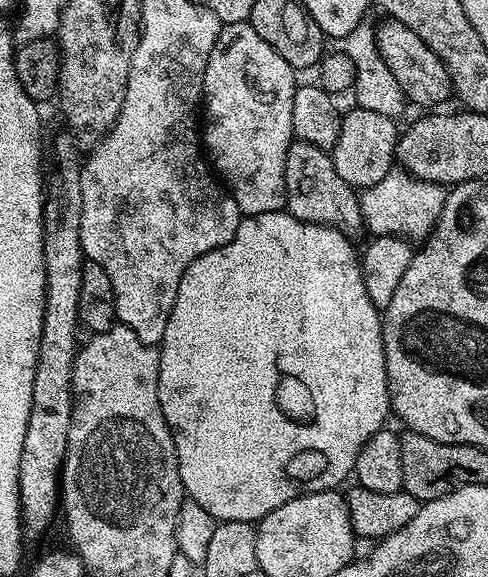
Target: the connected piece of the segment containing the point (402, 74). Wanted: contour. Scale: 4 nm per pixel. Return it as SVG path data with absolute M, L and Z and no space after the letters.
M386 17L378 21L376 38L379 56L398 80L399 87L412 105L414 102L417 106L425 106L421 108L437 108L440 102L454 97L451 76L443 60L439 60L439 56L435 56L435 52L431 52L431 48L427 48L427 44L423 44L423 40L419 40L419 36L407 28L407 24L399 24L399 20Z

